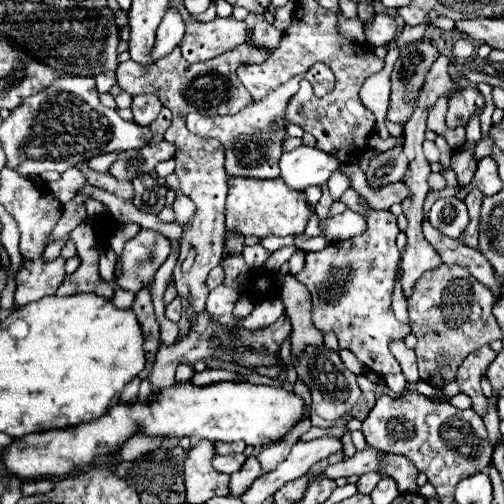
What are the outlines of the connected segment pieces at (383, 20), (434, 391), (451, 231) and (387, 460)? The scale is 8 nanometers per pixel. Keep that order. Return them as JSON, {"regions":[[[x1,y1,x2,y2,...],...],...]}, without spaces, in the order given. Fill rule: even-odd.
{"regions":[[[374,14,370,22,364,22,366,42,374,46,388,46,396,38,398,26,392,16,388,14]],[[420,380,420,382,417,382,416,384,410,384,409,382,407,382,406,389,420,392,421,394,424,394,428,397,442,397,441,389,434,387,422,380]],[[456,196,440,198,438,202,434,202,428,212,428,220,436,230,440,230,448,238,458,238,470,222,466,204]],[[382,454,384,464,380,464,380,474,386,474,398,482,398,488,402,492,414,492,416,486,416,466,412,460,400,454]]]}

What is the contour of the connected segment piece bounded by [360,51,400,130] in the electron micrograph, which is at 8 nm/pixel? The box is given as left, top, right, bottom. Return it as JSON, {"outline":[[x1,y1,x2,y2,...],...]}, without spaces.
{"outline":[[388,51,382,72,374,74,370,80,364,82,360,90,360,98,364,106,376,116,378,130,386,128,386,112,388,112,388,96,390,96,390,72,399,56,399,51]]}

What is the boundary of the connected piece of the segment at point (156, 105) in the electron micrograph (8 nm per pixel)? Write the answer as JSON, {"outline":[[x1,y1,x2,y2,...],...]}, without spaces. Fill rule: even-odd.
{"outline":[[138,94,132,98,132,106,130,106,134,114,134,122,140,126,150,126,150,122,158,116,160,108,162,102,154,94]]}

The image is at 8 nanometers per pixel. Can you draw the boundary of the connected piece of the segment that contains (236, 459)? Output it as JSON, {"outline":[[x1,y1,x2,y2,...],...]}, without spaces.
{"outline":[[216,454,216,456,212,458,212,466,214,466,218,472,232,474,232,472,236,472,236,470,244,464,244,460,246,460,244,454,226,454,226,456]]}

